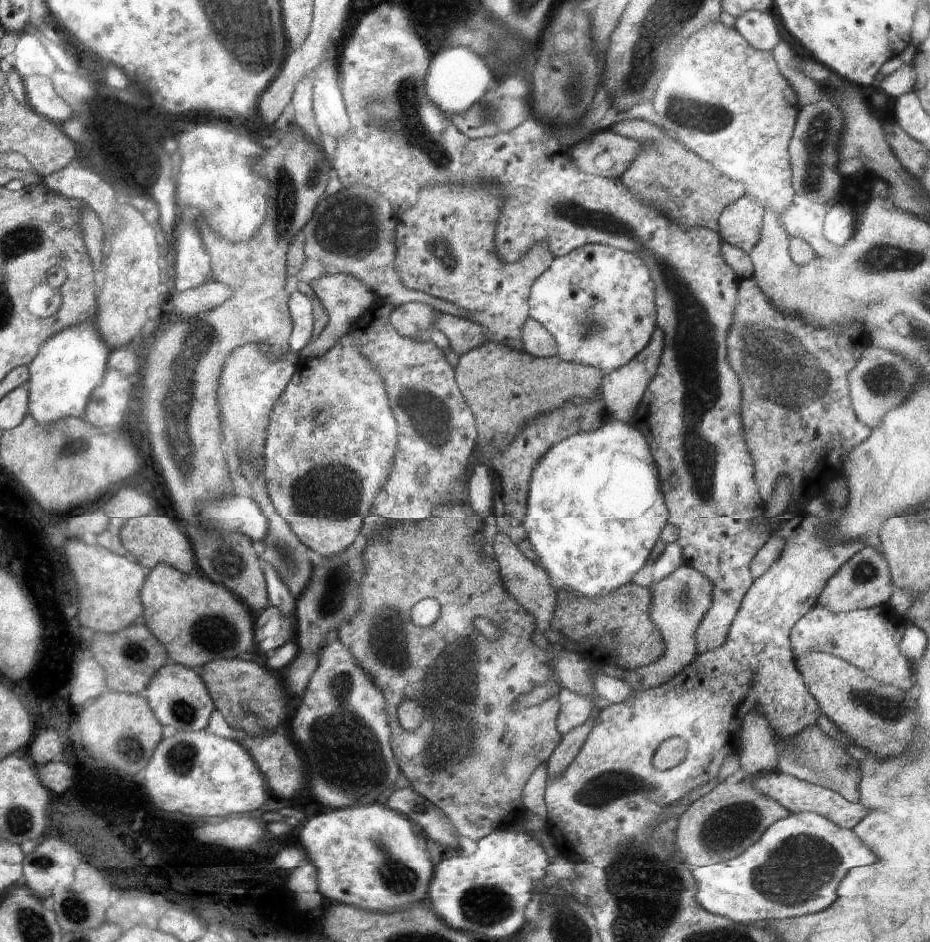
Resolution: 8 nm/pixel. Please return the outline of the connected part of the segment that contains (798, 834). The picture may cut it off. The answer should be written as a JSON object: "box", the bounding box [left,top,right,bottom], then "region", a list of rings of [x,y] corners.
{"box":[691,812,874,925],"region":[[[798,812],[789,813],[785,819],[772,824],[762,838],[748,850],[743,850],[740,856],[713,865],[693,866],[691,871],[698,884],[696,900],[701,907],[709,913],[737,923],[762,925],[768,921],[816,914],[830,908],[838,898],[836,889],[848,871],[856,867],[870,866],[874,862],[874,852],[852,829],[842,828],[813,812]]]}

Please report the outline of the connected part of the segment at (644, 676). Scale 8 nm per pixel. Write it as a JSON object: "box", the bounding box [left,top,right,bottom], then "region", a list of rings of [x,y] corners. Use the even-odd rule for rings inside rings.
{"box":[625,564,712,688],"region":[[[681,564],[670,576],[654,584],[651,596],[650,620],[658,627],[666,644],[665,652],[645,669],[645,671],[630,671],[625,680],[636,688],[657,687],[676,676],[696,656],[696,630],[704,618],[704,614],[710,608],[712,602],[712,584],[706,576],[688,566]]]}

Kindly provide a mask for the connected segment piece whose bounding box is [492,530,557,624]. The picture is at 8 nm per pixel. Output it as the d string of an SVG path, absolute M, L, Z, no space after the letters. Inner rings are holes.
M497 530L495 540L492 544L495 552L495 558L500 566L501 580L504 589L522 606L526 612L534 616L537 622L548 622L550 624L554 610L556 610L557 591L546 576L543 567L530 558L526 558L517 544L514 544L512 538L502 534Z

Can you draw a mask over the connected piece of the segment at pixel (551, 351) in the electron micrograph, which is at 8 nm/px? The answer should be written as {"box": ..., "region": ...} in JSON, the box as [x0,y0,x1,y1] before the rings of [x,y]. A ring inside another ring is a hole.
{"box":[522,317,558,357],"region":[[[532,317],[526,318],[522,326],[522,344],[524,350],[532,356],[554,357],[558,356],[558,344],[554,337]]]}

